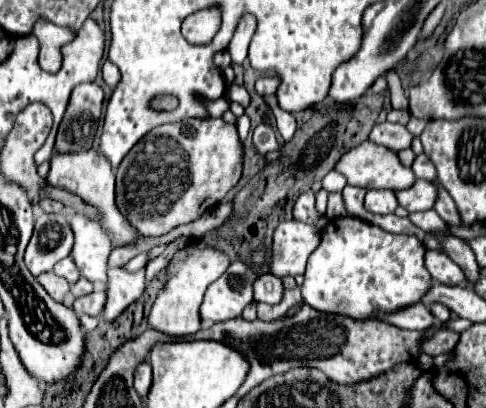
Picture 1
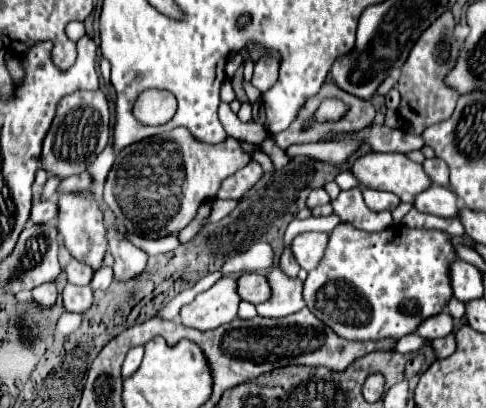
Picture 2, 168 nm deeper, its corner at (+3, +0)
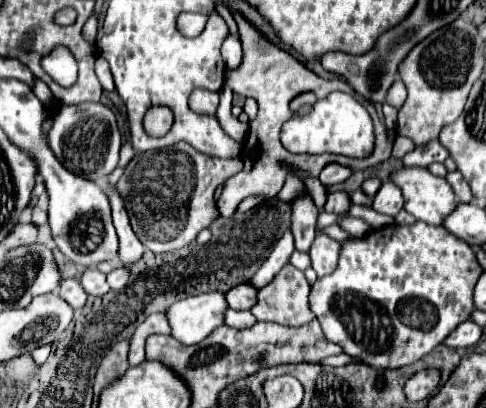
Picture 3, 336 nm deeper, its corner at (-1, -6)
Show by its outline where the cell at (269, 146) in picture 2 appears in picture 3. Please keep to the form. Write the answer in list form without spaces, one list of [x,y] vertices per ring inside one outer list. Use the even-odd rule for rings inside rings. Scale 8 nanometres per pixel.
[[[307,194],[297,196],[293,202],[293,236],[295,236],[295,250],[309,252],[309,246],[317,234],[317,218],[319,208]]]

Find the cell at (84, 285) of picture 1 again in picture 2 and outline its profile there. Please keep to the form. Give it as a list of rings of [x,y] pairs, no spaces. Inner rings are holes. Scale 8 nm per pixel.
[[[103,266],[103,268],[99,268],[99,270],[95,272],[95,276],[93,276],[93,280],[91,280],[91,288],[93,288],[93,290],[105,290],[111,282],[113,282],[113,268]]]

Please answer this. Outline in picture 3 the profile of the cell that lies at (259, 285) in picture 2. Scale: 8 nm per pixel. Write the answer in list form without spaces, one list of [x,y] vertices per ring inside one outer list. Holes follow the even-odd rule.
[[[249,282],[233,286],[233,290],[227,292],[227,304],[233,310],[251,310],[257,304],[257,288]]]

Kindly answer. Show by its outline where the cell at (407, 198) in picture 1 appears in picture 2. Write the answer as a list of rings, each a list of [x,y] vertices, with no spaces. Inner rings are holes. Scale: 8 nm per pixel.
[[[431,186],[429,190],[421,192],[415,200],[415,208],[421,212],[441,216],[441,218],[459,218],[459,198],[455,196],[453,190],[445,186]]]

